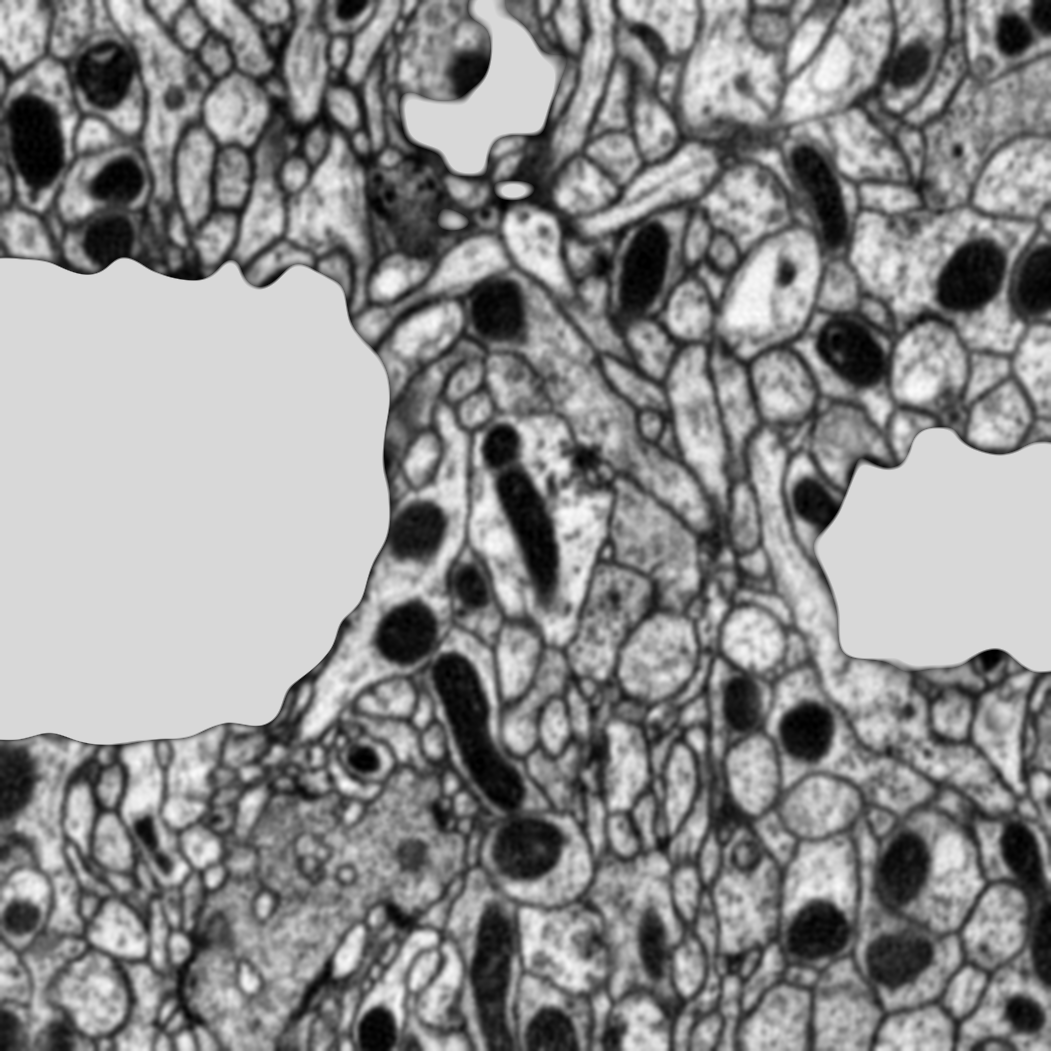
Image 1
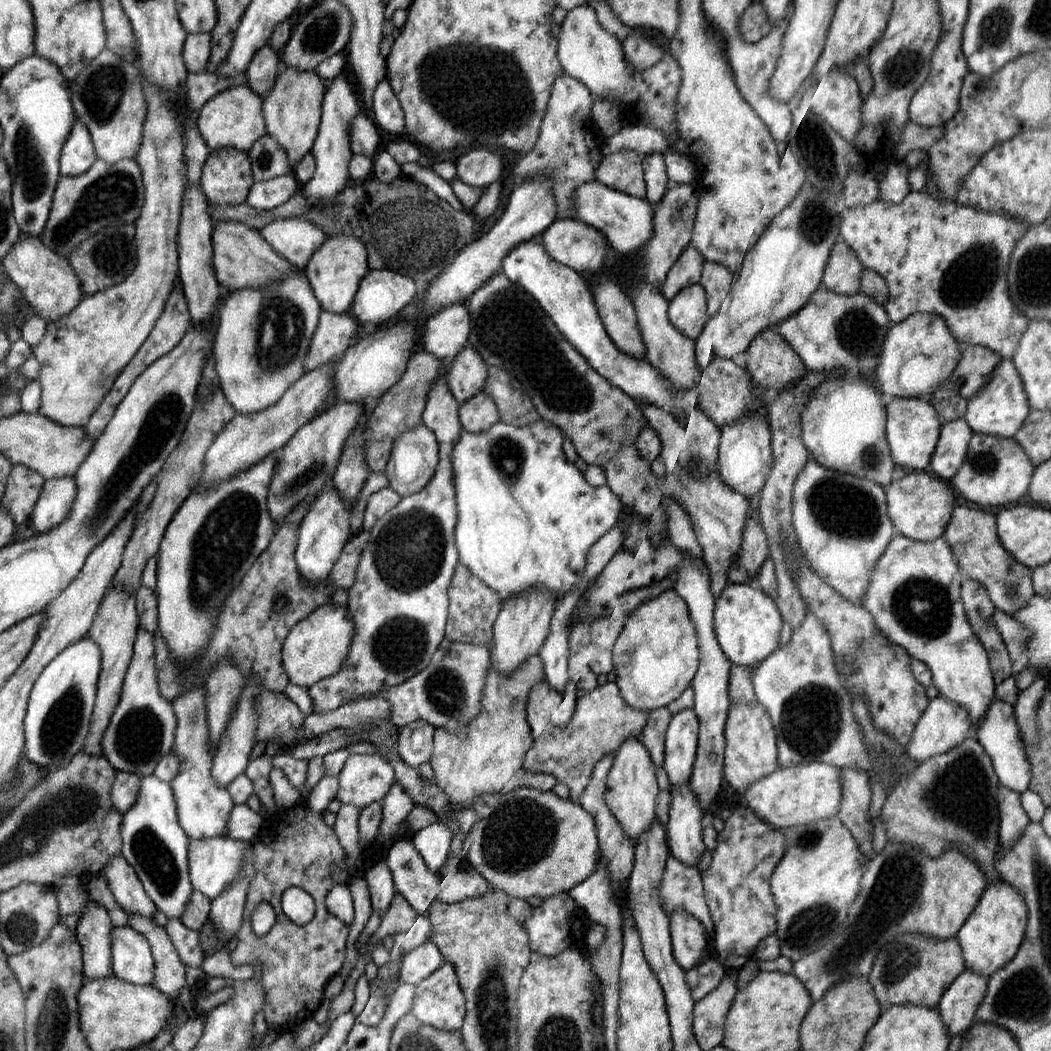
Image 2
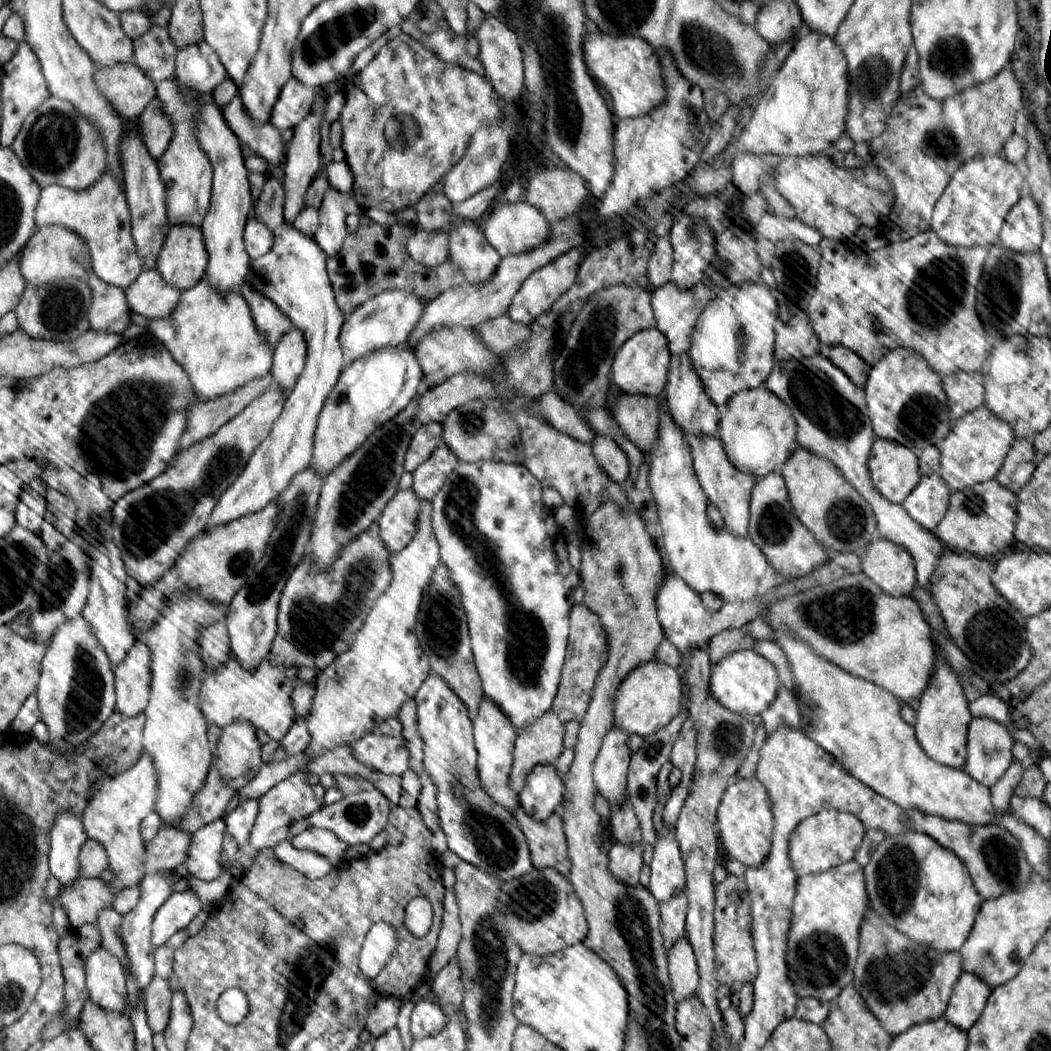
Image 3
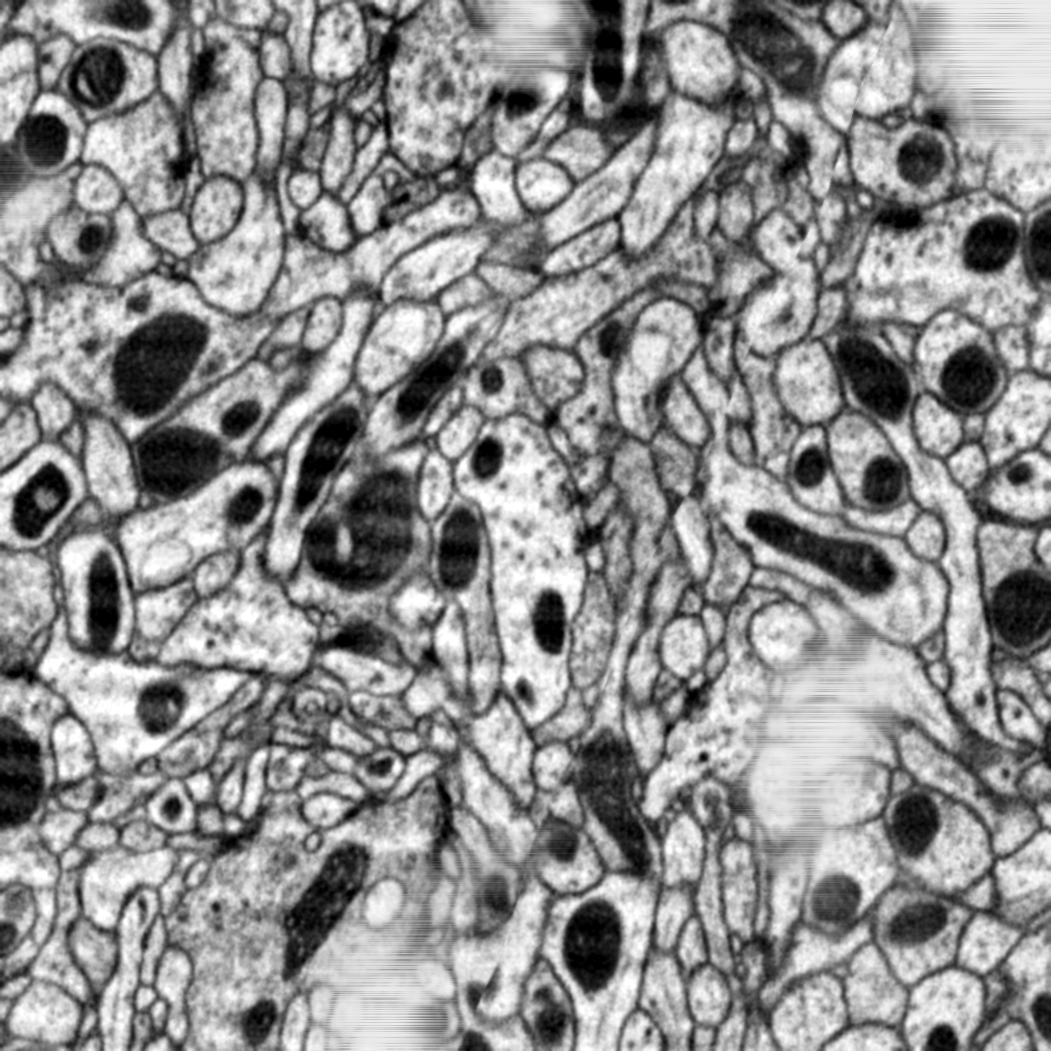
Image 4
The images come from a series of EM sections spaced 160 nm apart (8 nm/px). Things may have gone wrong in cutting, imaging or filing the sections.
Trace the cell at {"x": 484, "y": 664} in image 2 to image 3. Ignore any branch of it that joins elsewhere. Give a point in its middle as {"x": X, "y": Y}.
{"x": 480, "y": 832}

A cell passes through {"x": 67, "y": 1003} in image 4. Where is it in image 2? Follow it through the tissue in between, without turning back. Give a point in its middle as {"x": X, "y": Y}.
{"x": 115, "y": 1015}

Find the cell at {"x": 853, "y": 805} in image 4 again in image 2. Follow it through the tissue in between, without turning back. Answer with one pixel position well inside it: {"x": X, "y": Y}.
{"x": 793, "y": 796}

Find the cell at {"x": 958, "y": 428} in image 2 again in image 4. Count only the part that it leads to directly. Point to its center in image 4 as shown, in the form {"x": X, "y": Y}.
{"x": 968, "y": 466}

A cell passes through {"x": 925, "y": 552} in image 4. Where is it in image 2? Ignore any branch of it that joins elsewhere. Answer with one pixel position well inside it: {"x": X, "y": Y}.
{"x": 920, "y": 507}

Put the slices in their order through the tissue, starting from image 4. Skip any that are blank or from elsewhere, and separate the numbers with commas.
4, 3, 1, 2

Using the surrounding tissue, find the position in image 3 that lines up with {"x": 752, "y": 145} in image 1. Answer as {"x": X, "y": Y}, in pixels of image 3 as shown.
{"x": 705, "y": 185}

